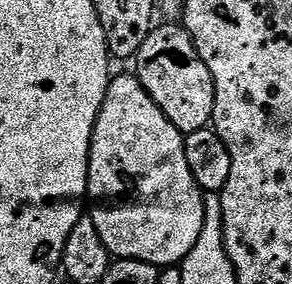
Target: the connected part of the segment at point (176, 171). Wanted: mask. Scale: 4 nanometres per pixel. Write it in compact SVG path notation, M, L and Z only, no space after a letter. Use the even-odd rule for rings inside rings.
M133 72L111 76L108 95L104 99L104 107L100 107L90 144L86 191L95 205L88 216L92 223L96 223L96 231L100 231L100 239L104 239L104 247L108 247L111 258L136 259L159 267L178 267L196 247L200 231L204 231L206 198L188 168L185 136L171 123L168 115L160 111L152 95L148 95Z

